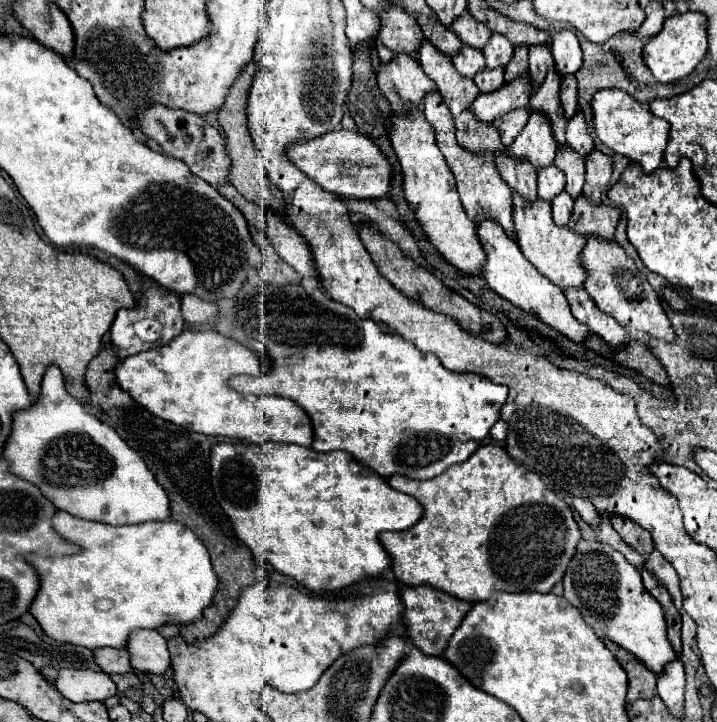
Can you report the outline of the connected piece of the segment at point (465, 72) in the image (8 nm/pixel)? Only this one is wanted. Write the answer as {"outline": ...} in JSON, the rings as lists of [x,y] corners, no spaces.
{"outline":[[[464,46],[464,50],[462,50],[456,58],[452,58],[452,62],[454,62],[456,70],[458,70],[464,78],[474,78],[480,70],[486,68],[482,52],[480,52],[480,50],[472,50],[470,46]]]}

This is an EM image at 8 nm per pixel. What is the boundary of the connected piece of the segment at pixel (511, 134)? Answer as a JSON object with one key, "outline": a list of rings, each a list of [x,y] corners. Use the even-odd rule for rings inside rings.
{"outline":[[[516,108],[516,110],[512,110],[512,112],[508,112],[508,114],[504,114],[504,118],[496,118],[496,122],[494,122],[494,126],[496,126],[496,130],[500,132],[500,138],[502,138],[502,144],[508,148],[512,142],[514,142],[514,138],[522,132],[522,128],[526,126],[526,122],[528,122],[528,108]]]}

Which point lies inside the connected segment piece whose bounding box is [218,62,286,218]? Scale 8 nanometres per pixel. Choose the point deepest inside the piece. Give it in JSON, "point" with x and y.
{"point":[244,176]}

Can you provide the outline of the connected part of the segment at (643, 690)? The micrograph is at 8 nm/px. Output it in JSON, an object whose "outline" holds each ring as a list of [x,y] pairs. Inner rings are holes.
{"outline":[[[602,640],[606,648],[616,656],[620,666],[628,674],[628,696],[626,702],[634,702],[638,698],[654,698],[656,696],[656,674],[644,666],[634,654],[624,650],[622,646],[616,646],[612,640]]]}

